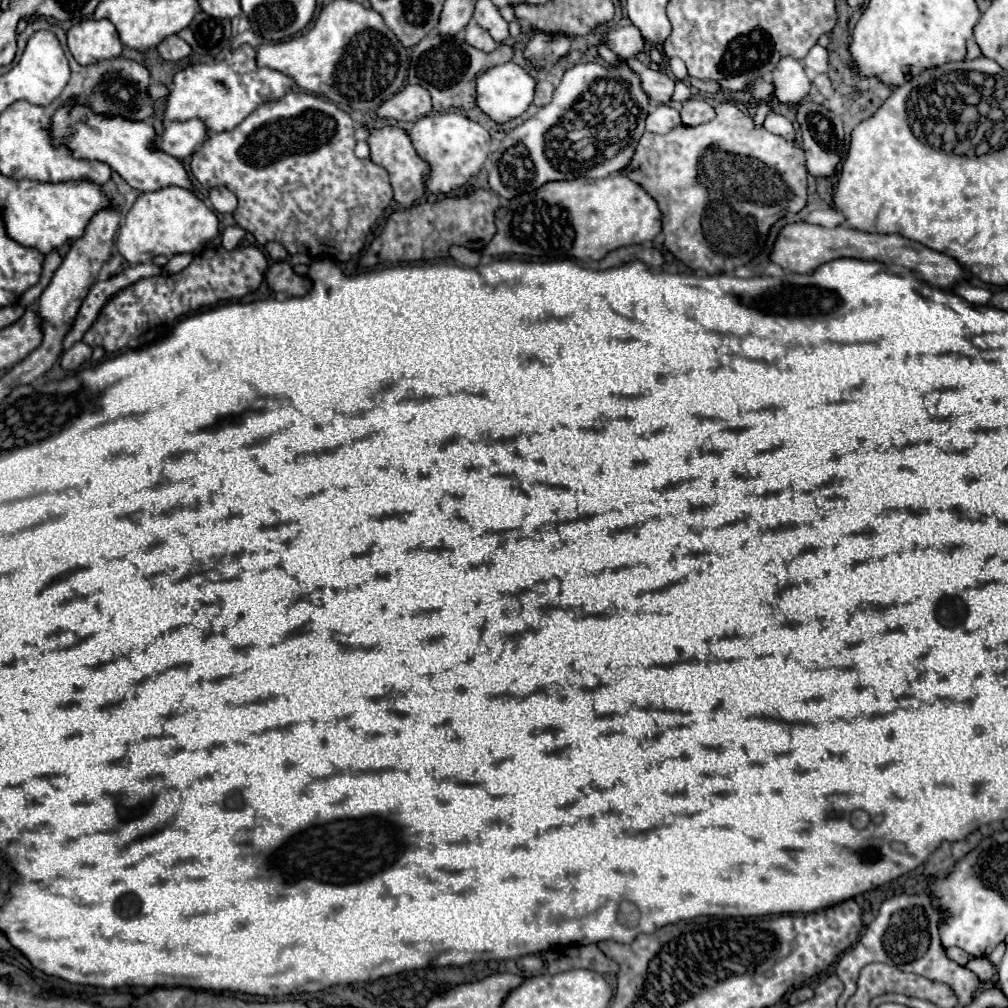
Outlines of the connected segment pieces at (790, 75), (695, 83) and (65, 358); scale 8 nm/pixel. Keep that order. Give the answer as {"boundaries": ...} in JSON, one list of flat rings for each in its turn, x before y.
{"boundaries":[[[782,57,774,69,774,87,776,99,784,105,792,105,804,99,810,91,804,65,794,57]],[[690,79,692,87,696,87,700,93,718,93,722,87,718,81,700,81,700,79]],[[76,343,74,347,70,347,62,357,60,357,60,367,68,373,72,371,78,371,82,367,84,361,88,361,92,355,92,349,86,345,86,343]]]}

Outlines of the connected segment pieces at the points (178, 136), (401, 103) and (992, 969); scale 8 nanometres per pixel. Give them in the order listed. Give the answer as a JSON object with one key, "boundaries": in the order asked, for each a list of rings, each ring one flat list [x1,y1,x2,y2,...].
{"boundaries":[[[200,119,190,121,174,121,170,123,164,133,152,143,154,151,164,151,176,159,184,159,194,153,194,149,208,137,208,129]],[[406,85,402,93,396,93,392,99,384,101,376,115,380,119,400,119,400,121,414,121,418,117,426,117,432,111,430,95,420,85]],[[976,957,976,959,970,959,968,965,966,965,970,971,974,971,978,975,980,981,990,981,992,975,996,973,996,965,988,959,988,957]]]}

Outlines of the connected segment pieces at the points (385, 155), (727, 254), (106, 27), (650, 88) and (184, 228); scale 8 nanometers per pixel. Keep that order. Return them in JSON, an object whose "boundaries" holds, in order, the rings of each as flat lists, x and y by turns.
{"boundaries":[[[384,127,378,131,370,131,368,145,370,145,370,159,388,171,390,183,394,189,394,199,398,203,402,203,404,207,410,207,418,197,424,195,424,175,428,173,428,165,416,155,408,135,402,129]],[[720,103,710,123,696,127,676,125,666,135,644,133,630,163,620,173,636,181,658,203,664,247,688,267,706,269,708,273,718,273,720,269,732,273,736,267,746,265,760,251,768,229,782,217,782,211,796,213,808,201,802,149,766,129,754,129,752,117,732,103]],[[86,19,70,27,68,49,80,65,92,65,118,57,122,53,122,43,116,27,108,19]],[[630,57,624,63,640,77,642,89,648,95,648,99,652,99,656,103,668,103,670,101,672,91,674,91,674,81,668,75,650,69,642,61,638,61,636,57]],[[162,187,154,193,142,193,138,197,118,231,116,247,128,263,146,263,156,255,172,257,176,253,194,253,216,235,216,215,192,191,182,187]]]}

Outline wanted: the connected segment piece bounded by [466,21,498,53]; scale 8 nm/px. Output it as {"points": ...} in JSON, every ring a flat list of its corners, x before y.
{"points":[[470,21,466,27,466,43,484,53,492,53,498,47,498,43,484,29,480,29,474,21]]}

